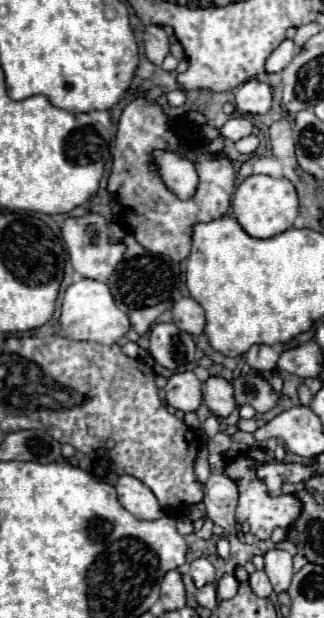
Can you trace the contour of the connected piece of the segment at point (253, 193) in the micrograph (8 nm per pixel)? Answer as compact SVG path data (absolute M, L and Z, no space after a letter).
M281 164L281 176L279 178L271 178L271 176L249 176L249 178L245 178L235 192L231 206L233 206L235 218L241 224L241 228L253 238L273 238L273 236L277 236L289 228L297 228L295 220L301 218L297 190L293 188L293 184L289 180L285 180L283 164Z

